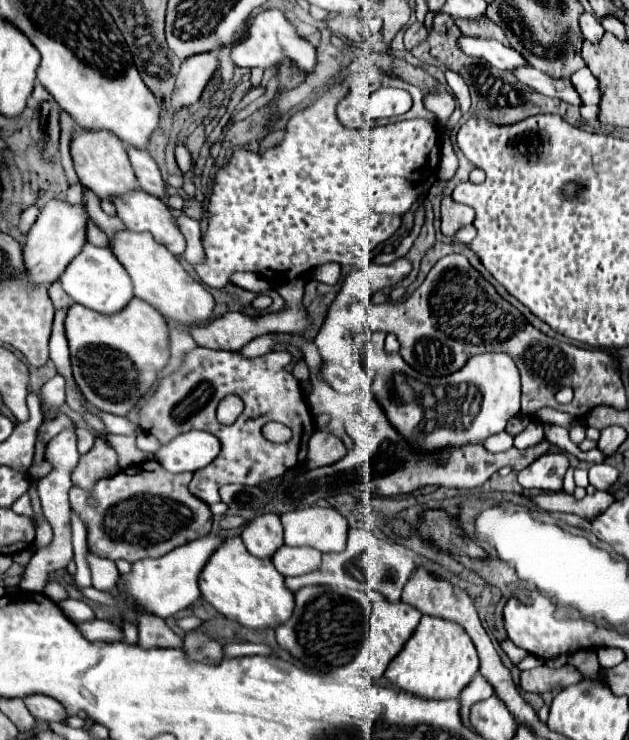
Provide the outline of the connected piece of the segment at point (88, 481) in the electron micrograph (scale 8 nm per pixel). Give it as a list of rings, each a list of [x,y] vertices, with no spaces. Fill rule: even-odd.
[[[96,436],[94,446],[80,456],[78,466],[72,472],[72,484],[86,492],[92,492],[92,488],[100,478],[106,478],[116,470],[118,470],[116,450],[108,442],[104,442],[100,436]]]

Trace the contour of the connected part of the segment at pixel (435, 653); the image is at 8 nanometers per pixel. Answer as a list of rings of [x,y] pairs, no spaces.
[[[422,616],[412,638],[404,644],[402,652],[388,664],[384,678],[392,686],[418,698],[450,700],[460,696],[460,692],[470,684],[476,672],[478,654],[468,634],[464,634],[464,630],[458,624],[452,624],[448,620]]]

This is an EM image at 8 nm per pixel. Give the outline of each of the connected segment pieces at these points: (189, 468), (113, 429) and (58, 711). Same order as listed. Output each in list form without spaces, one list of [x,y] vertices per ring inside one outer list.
[[[190,430],[156,452],[156,460],[170,472],[196,472],[208,466],[220,452],[220,442],[210,432]]]
[[[96,408],[96,412],[100,412],[104,418],[104,424],[108,428],[108,434],[142,434],[142,426],[130,422],[128,418],[120,418],[120,416],[114,416],[114,414],[108,414],[108,412],[102,412]]]
[[[28,696],[24,704],[28,706],[30,714],[40,722],[62,722],[66,716],[62,704],[48,696]]]

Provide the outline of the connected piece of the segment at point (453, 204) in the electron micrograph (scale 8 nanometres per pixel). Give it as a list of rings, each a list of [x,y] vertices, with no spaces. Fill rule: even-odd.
[[[444,196],[442,200],[442,232],[446,236],[454,236],[454,232],[462,224],[470,224],[474,220],[474,210],[466,204],[452,200],[452,196]]]

